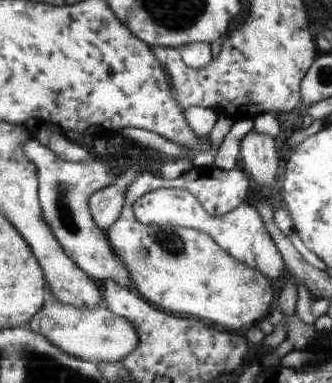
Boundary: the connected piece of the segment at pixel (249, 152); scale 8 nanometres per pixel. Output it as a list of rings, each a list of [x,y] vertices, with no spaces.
[[[251,130],[240,142],[240,154],[245,164],[245,172],[259,186],[278,184],[278,164],[280,156],[274,138],[268,134],[258,134]]]

